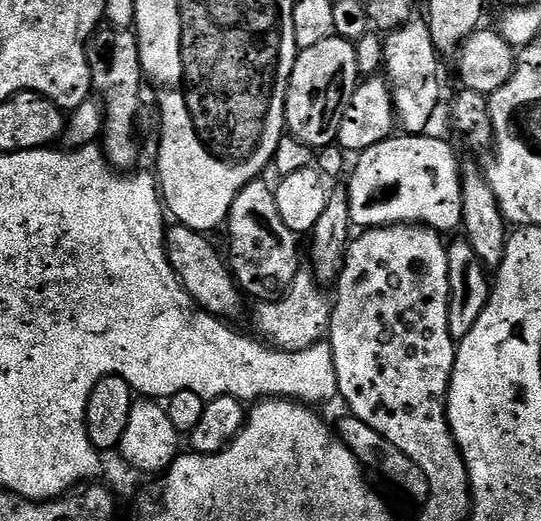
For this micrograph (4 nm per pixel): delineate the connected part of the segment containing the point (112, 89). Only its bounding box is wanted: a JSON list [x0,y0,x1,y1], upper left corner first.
[88,27,146,171]

